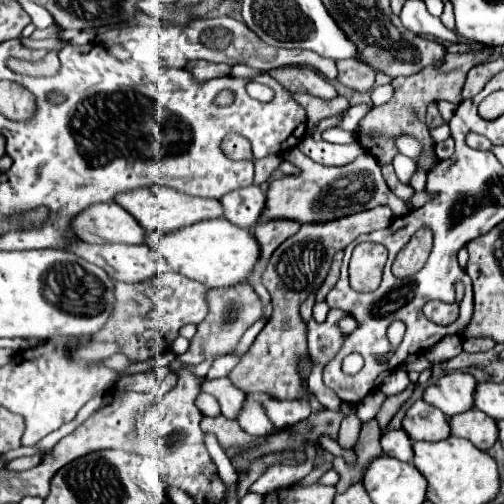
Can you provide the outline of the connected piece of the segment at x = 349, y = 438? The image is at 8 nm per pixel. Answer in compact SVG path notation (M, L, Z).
M346 415L342 419L342 427L338 433L338 443L342 443L342 447L354 447L358 433L360 433L360 425L362 421L356 415Z

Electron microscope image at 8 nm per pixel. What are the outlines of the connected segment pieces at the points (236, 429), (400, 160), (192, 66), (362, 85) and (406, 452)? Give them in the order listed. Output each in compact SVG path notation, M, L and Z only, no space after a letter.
M222 415L216 417L216 419L204 417L202 419L202 431L214 433L224 449L242 445L242 429L240 429L240 425L236 421L232 421L232 419L222 417Z
M398 155L398 157L392 161L392 165L394 165L394 169L396 169L398 179L400 179L402 183L410 183L410 179L412 179L412 175L414 175L414 171L416 171L414 159L410 159L410 157L406 157L406 155Z
M190 61L186 69L192 73L192 77L196 77L196 81L224 77L230 73L230 67L226 63L210 63L210 61Z
M340 61L338 65L338 81L348 85L354 91L370 91L374 85L374 71L366 69L356 61Z
M404 429L396 431L384 431L380 445L386 455L396 457L400 461L412 461L414 459L414 449L412 449L412 439Z

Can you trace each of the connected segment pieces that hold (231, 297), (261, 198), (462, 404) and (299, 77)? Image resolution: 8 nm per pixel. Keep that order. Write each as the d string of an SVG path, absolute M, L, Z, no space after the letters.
M236 285L236 289L210 289L208 291L208 305L210 305L208 317L198 325L198 331L190 341L190 349L184 355L178 355L178 359L190 365L198 365L208 357L232 353L240 337L244 335L244 331L252 323L256 323L262 315L262 305L256 303L256 307L252 307L252 297L258 297L258 295L254 293L250 285Z
M250 185L248 189L236 189L220 199L224 207L224 217L242 227L252 229L258 225L262 211L266 207L266 195L258 185Z
M450 373L424 391L424 401L438 407L446 417L470 411L474 407L474 391L478 381L470 373Z
M284 67L276 71L272 69L268 71L268 75L272 75L282 87L294 93L310 93L324 101L338 97L336 89L310 67Z

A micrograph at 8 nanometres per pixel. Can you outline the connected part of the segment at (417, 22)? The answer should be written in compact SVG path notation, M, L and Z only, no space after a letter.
M406 1L400 13L400 21L406 29L410 29L416 35L432 35L456 43L456 33L446 29L438 17L430 15L424 1Z

